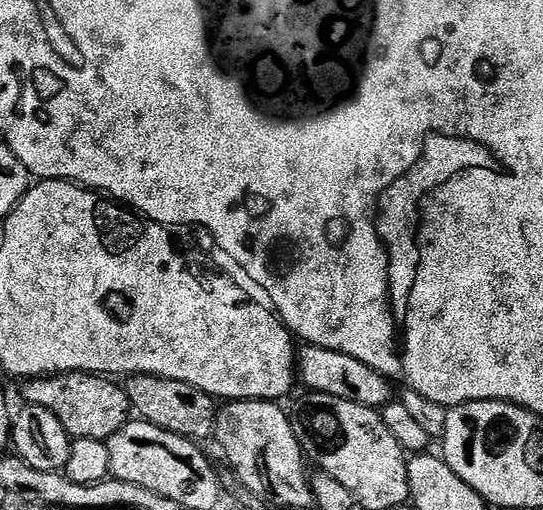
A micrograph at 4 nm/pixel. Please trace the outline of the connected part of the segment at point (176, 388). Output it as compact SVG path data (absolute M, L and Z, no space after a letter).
M132 375L125 380L124 386L128 393L128 401L132 408L133 414L143 423L151 423L168 433L176 433L185 439L203 441L210 439L214 434L214 422L218 416L218 407L213 395L204 393L184 381L175 379L166 379L163 375Z

